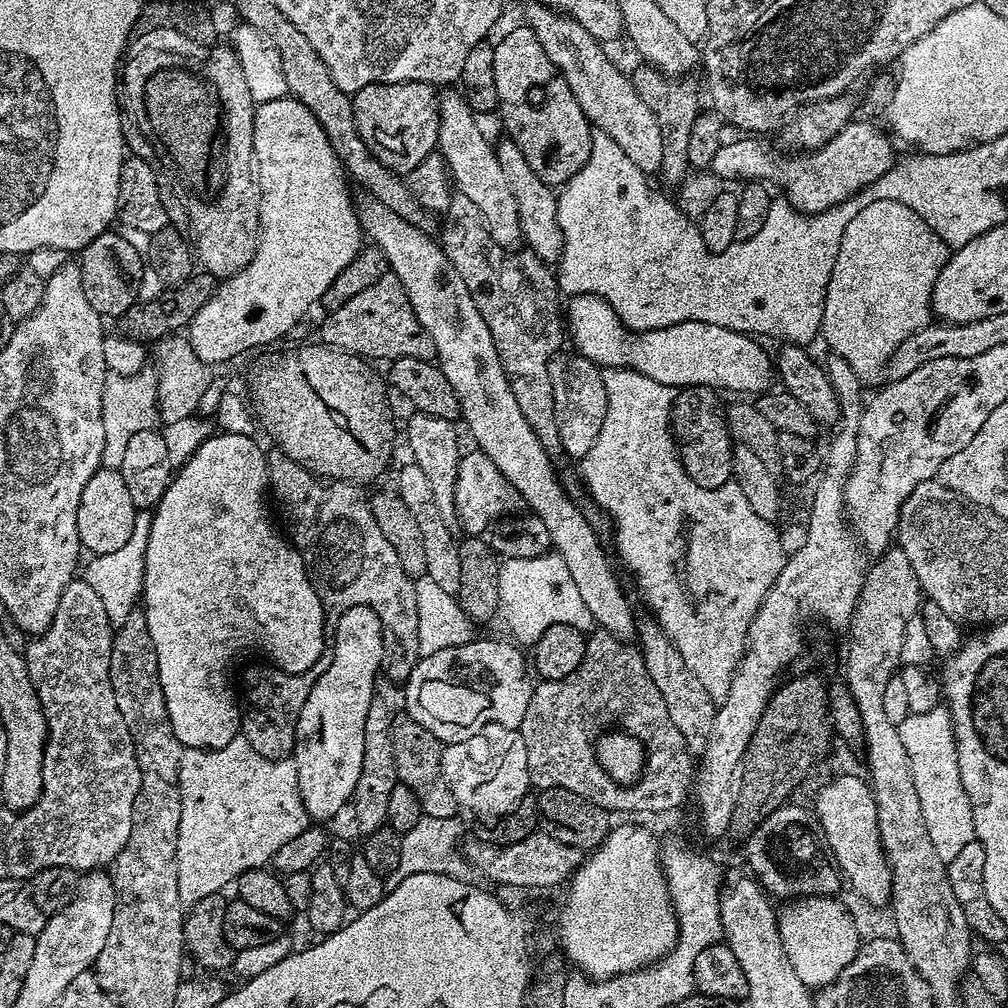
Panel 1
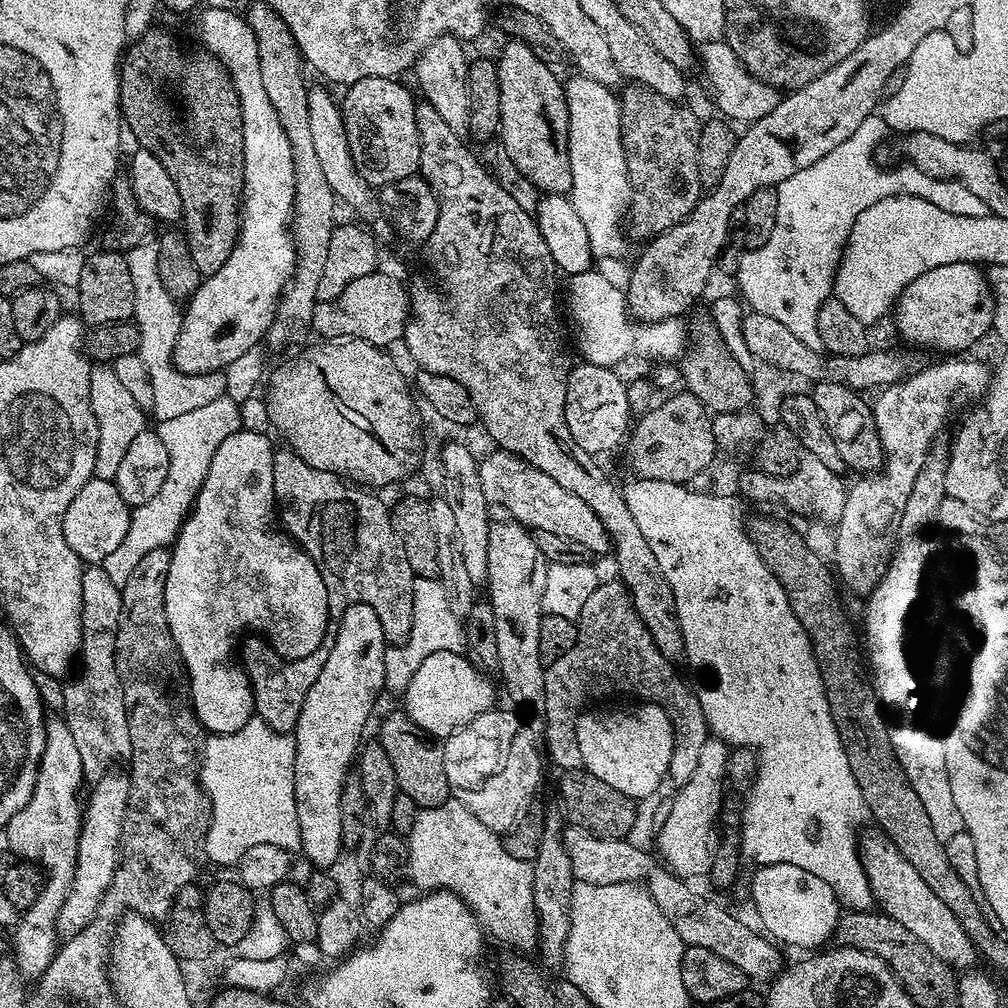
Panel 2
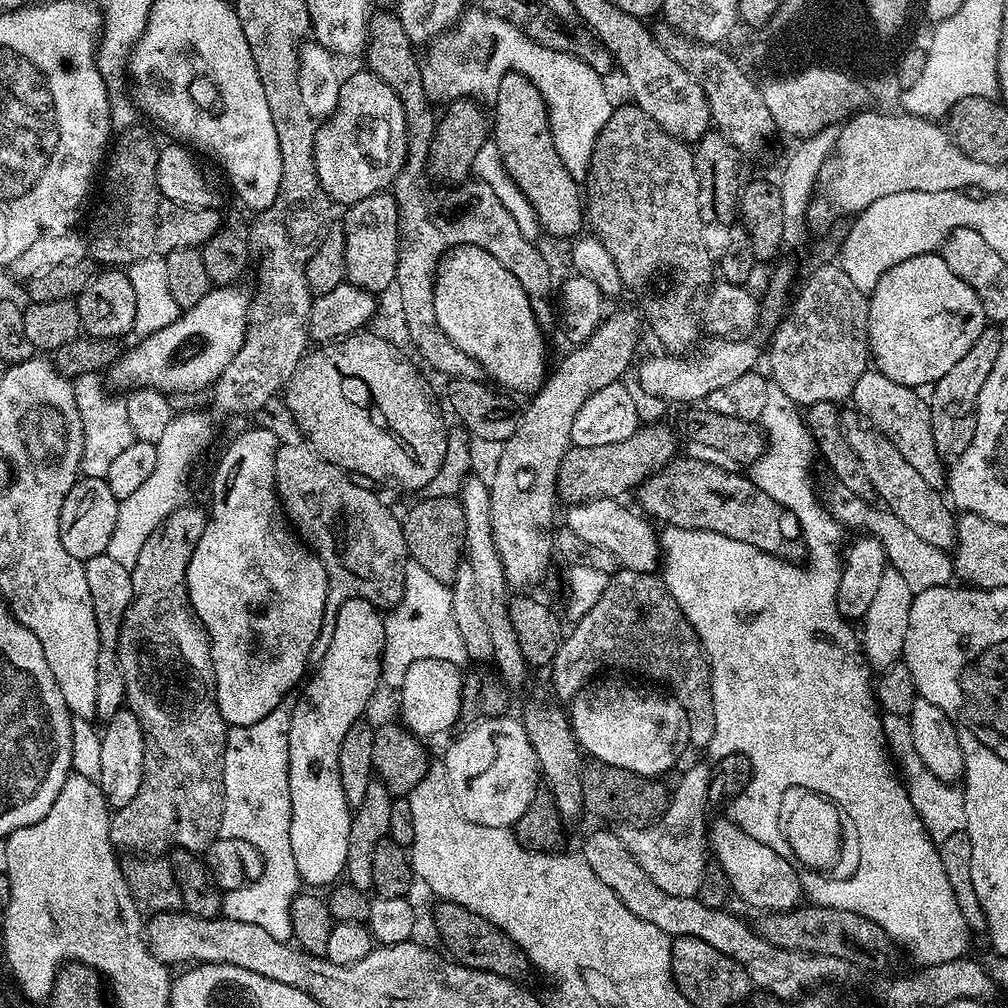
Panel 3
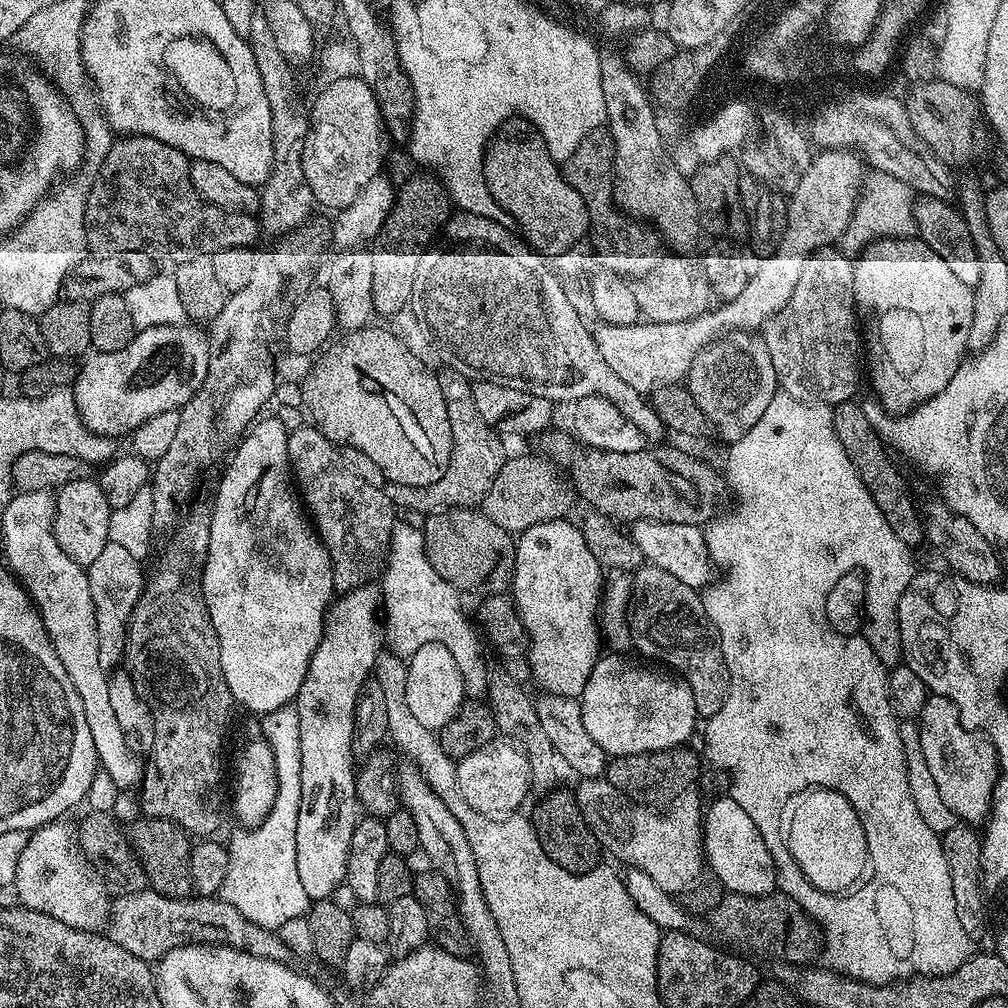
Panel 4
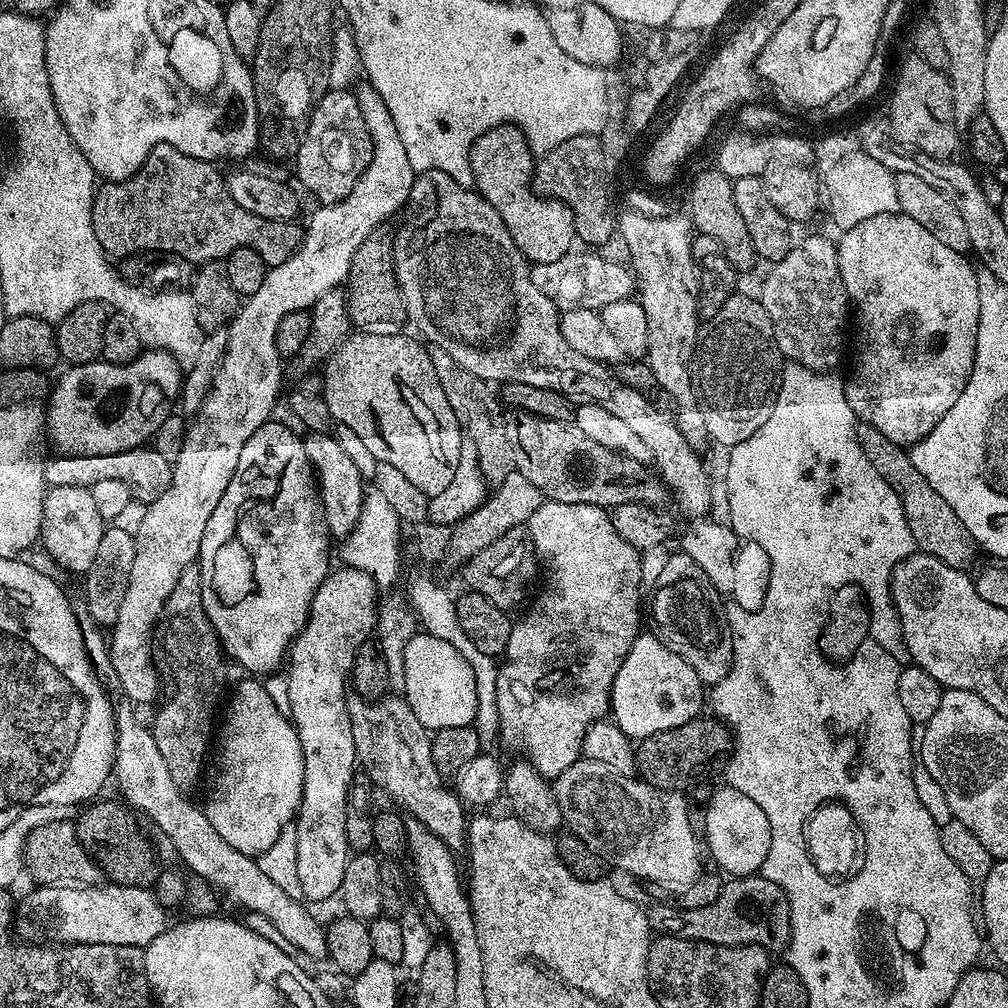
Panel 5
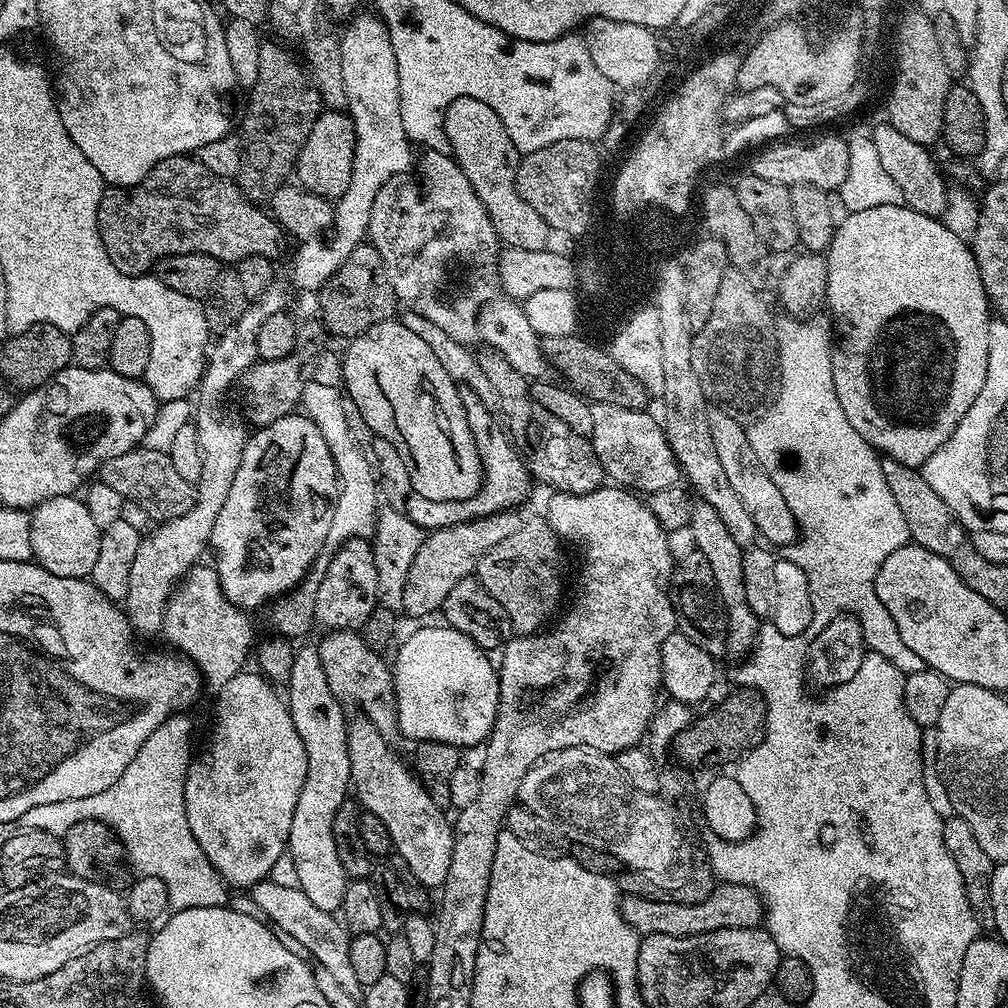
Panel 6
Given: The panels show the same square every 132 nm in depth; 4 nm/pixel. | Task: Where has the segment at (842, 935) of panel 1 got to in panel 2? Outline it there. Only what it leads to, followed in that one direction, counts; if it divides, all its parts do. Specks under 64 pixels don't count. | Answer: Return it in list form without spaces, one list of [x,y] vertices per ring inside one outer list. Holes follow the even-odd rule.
[[[766,864],[755,870],[757,872],[752,876],[752,904],[764,923],[763,931],[773,941],[808,948],[804,950],[820,950],[835,937],[842,905],[836,891],[822,882],[818,874],[810,874],[810,870],[802,870],[802,866],[793,864]]]

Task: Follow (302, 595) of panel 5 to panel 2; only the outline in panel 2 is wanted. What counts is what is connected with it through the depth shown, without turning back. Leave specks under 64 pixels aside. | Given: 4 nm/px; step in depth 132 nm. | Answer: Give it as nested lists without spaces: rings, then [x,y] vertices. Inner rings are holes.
[[[243,430],[230,434],[222,446],[214,454],[214,462],[210,462],[210,470],[200,487],[200,493],[196,495],[196,501],[192,504],[192,511],[184,520],[184,524],[176,533],[176,539],[171,545],[170,570],[166,574],[164,583],[164,609],[166,610],[166,622],[172,635],[172,641],[180,655],[180,661],[184,664],[184,670],[188,678],[192,711],[200,719],[200,726],[205,733],[221,736],[242,730],[246,722],[253,719],[252,688],[248,684],[248,676],[234,659],[234,649],[238,644],[238,637],[244,633],[259,634],[270,645],[271,651],[285,661],[306,658],[310,650],[318,650],[318,642],[322,642],[322,634],[326,634],[328,625],[328,595],[326,594],[326,582],[322,582],[322,574],[318,574],[318,566],[304,553],[304,549],[284,531],[283,527],[275,526],[278,520],[276,495],[274,494],[274,458],[272,457],[274,445],[268,441],[269,437],[263,432],[245,432]]]

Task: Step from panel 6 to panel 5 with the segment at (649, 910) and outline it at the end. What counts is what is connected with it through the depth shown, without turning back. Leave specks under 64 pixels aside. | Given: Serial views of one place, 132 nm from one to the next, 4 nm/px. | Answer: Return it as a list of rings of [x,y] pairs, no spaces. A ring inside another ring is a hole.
[[[762,874],[755,876],[738,876],[728,878],[721,883],[718,898],[712,904],[689,908],[675,908],[672,904],[656,904],[647,909],[648,923],[653,933],[674,938],[686,938],[698,942],[710,942],[722,946],[738,946],[739,944],[758,944],[768,949],[769,953],[783,953],[792,937],[792,911],[788,896],[774,882],[770,882]]]

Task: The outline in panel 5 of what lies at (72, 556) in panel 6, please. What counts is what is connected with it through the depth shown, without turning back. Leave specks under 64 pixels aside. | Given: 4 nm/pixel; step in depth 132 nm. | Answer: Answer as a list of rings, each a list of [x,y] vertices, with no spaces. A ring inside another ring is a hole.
[[[58,486],[49,487],[45,491],[39,543],[44,544],[49,558],[58,567],[65,568],[68,572],[87,574],[90,566],[94,566],[94,558],[98,555],[98,545],[102,542],[105,527],[106,521],[102,514],[98,514],[92,489]]]

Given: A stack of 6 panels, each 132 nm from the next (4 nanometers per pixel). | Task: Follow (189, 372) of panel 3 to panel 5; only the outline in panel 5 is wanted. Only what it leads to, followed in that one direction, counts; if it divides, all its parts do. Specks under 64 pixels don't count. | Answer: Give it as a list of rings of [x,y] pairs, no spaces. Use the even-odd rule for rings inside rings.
[[[144,350],[129,364],[109,364],[101,358],[88,364],[65,367],[60,381],[51,385],[50,403],[46,408],[46,436],[57,453],[68,455],[118,454],[145,447],[156,432],[173,415],[180,398],[182,369],[169,352]]]

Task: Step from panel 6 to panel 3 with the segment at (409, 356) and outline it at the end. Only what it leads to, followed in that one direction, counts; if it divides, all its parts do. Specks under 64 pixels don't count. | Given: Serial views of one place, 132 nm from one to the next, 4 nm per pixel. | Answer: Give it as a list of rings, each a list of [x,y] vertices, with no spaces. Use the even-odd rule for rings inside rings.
[[[364,330],[343,340],[334,340],[323,352],[312,348],[298,362],[294,374],[290,374],[282,389],[282,397],[288,405],[290,420],[300,427],[304,435],[301,437],[318,455],[326,458],[326,462],[336,464],[357,477],[369,476],[373,485],[389,484],[392,488],[416,494],[438,474],[450,432],[444,429],[440,408],[427,382],[420,377],[419,370],[400,357],[391,339],[371,334]]]

